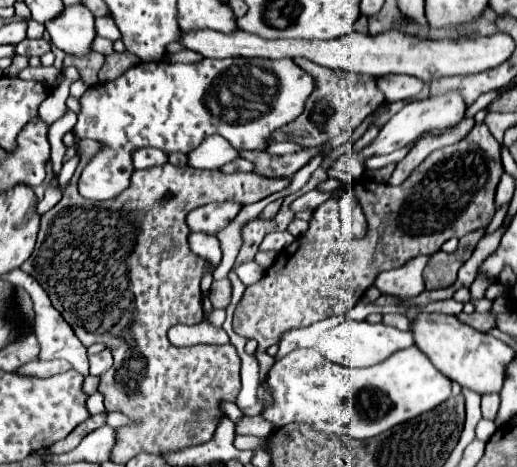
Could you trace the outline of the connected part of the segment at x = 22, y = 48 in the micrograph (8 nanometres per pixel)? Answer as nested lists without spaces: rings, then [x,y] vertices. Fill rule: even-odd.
[[[24,39],[22,43],[16,45],[16,53],[18,55],[26,55],[26,57],[40,57],[44,53],[50,51],[50,43],[46,39]]]

